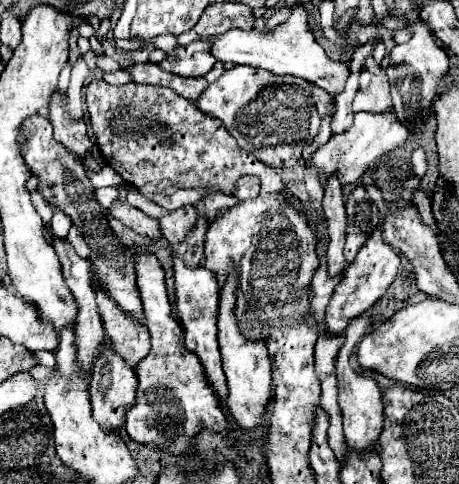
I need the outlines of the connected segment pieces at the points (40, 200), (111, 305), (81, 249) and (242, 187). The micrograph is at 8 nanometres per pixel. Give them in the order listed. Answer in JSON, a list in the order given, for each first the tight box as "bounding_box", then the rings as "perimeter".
[{"bounding_box":[31,190,53,244],"perimeter":[[[38,190],[31,192],[31,200],[34,207],[36,207],[38,214],[42,217],[44,223],[44,237],[46,237],[46,240],[52,244],[53,232],[51,228],[51,219],[53,216],[53,210]]]},{"bounding_box":[96,287,150,367],"perimeter":[[[96,287],[96,303],[104,321],[104,331],[112,339],[112,345],[130,367],[136,367],[136,363],[144,359],[150,349],[148,327],[128,317],[128,313],[124,313],[100,287]]]},{"bounding_box":[67,225,91,259],"perimeter":[[[75,225],[71,226],[67,239],[70,242],[70,244],[74,247],[76,253],[80,255],[80,257],[84,259],[89,258],[91,249],[85,242],[85,239],[77,226]]]},{"bounding_box":[232,175,260,201],"perimeter":[[[244,175],[244,177],[240,177],[240,181],[236,183],[236,189],[234,189],[232,195],[234,195],[236,199],[244,201],[244,199],[256,197],[258,191],[260,191],[260,181],[258,181],[258,177],[254,177],[254,175]]]}]

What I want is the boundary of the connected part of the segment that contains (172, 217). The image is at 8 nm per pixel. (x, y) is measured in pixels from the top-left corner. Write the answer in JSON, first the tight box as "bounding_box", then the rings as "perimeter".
{"bounding_box":[158,205,198,245],"perimeter":[[[188,205],[186,213],[168,213],[168,215],[160,217],[158,225],[160,225],[164,239],[170,245],[174,245],[174,243],[180,243],[186,237],[188,229],[196,223],[196,219],[198,219],[196,209],[192,205]]]}

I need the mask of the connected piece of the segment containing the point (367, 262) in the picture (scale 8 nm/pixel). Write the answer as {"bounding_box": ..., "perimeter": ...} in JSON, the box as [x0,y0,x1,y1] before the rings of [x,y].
{"bounding_box":[326,229,400,333],"perimeter":[[[376,229],[368,237],[368,241],[362,245],[362,249],[356,255],[356,259],[344,271],[344,279],[336,287],[336,291],[332,295],[332,301],[328,303],[328,309],[326,309],[328,331],[330,333],[340,333],[340,331],[346,329],[346,325],[348,325],[350,319],[366,313],[366,309],[370,309],[386,293],[388,285],[396,279],[398,267],[400,267],[398,253],[382,239],[382,231]]]}

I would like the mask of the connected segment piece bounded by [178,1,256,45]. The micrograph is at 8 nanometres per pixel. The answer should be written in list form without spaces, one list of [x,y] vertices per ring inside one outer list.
[[[214,3],[208,5],[208,9],[202,13],[200,21],[186,33],[178,37],[178,45],[188,45],[200,37],[210,37],[216,33],[224,33],[230,27],[240,27],[250,31],[254,27],[254,13],[248,5],[240,3]]]

